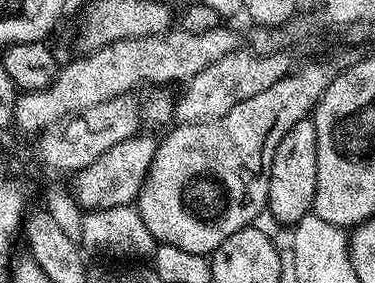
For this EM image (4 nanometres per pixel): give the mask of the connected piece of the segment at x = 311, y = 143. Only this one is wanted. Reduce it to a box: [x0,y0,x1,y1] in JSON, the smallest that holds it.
[267,117,318,222]

